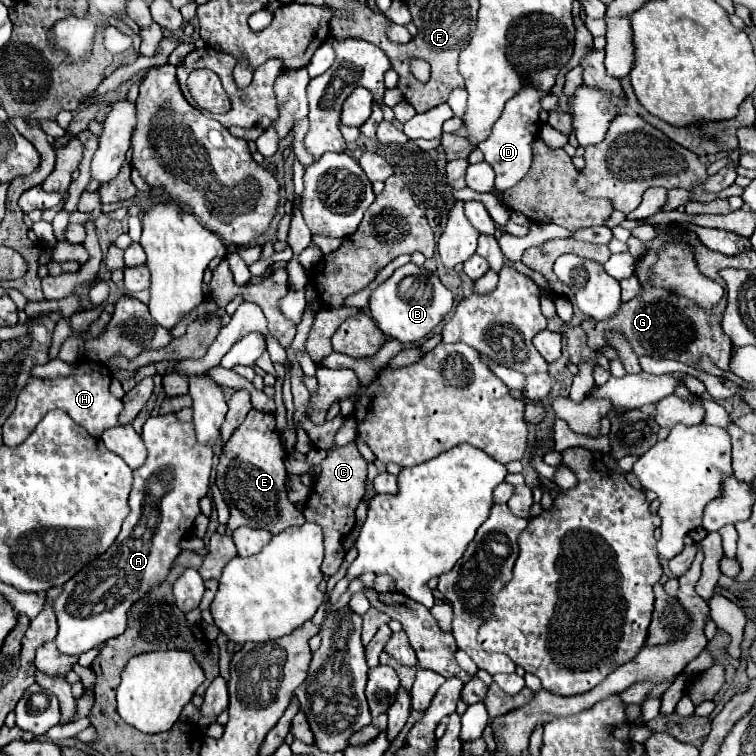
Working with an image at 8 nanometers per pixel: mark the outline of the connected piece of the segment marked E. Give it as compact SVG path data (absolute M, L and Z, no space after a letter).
M250 410L246 420L234 430L230 440L222 448L222 456L216 468L216 486L220 488L226 504L230 506L228 528L236 530L238 526L268 528L278 534L290 526L304 524L302 512L286 496L286 478L284 468L286 448L282 444L280 432L272 414L262 414L260 410Z

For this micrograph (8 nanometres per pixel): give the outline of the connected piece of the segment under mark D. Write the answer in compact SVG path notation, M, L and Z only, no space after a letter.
M522 88L522 92L518 92L512 100L506 102L504 112L494 122L490 136L478 144L486 162L496 172L496 188L498 190L512 188L528 172L528 168L532 164L532 142L536 140L536 136L540 132L538 114L542 110L542 106L540 106L540 96L542 94L544 92L540 92L536 88Z

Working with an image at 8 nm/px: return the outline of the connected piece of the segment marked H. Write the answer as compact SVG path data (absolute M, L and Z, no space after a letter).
M82 360L80 366L82 368L76 370L76 374L68 376L68 378L56 378L56 380L32 378L32 382L28 382L28 386L18 396L18 404L16 404L14 412L4 422L2 438L4 438L6 446L14 447L22 444L32 434L36 424L54 408L62 408L76 424L86 428L86 432L90 436L100 436L106 428L112 428L118 424L118 416L120 416L124 404L120 398L110 394L110 390L108 390L110 376L100 372L100 366L104 366L104 364L92 364L92 362Z

